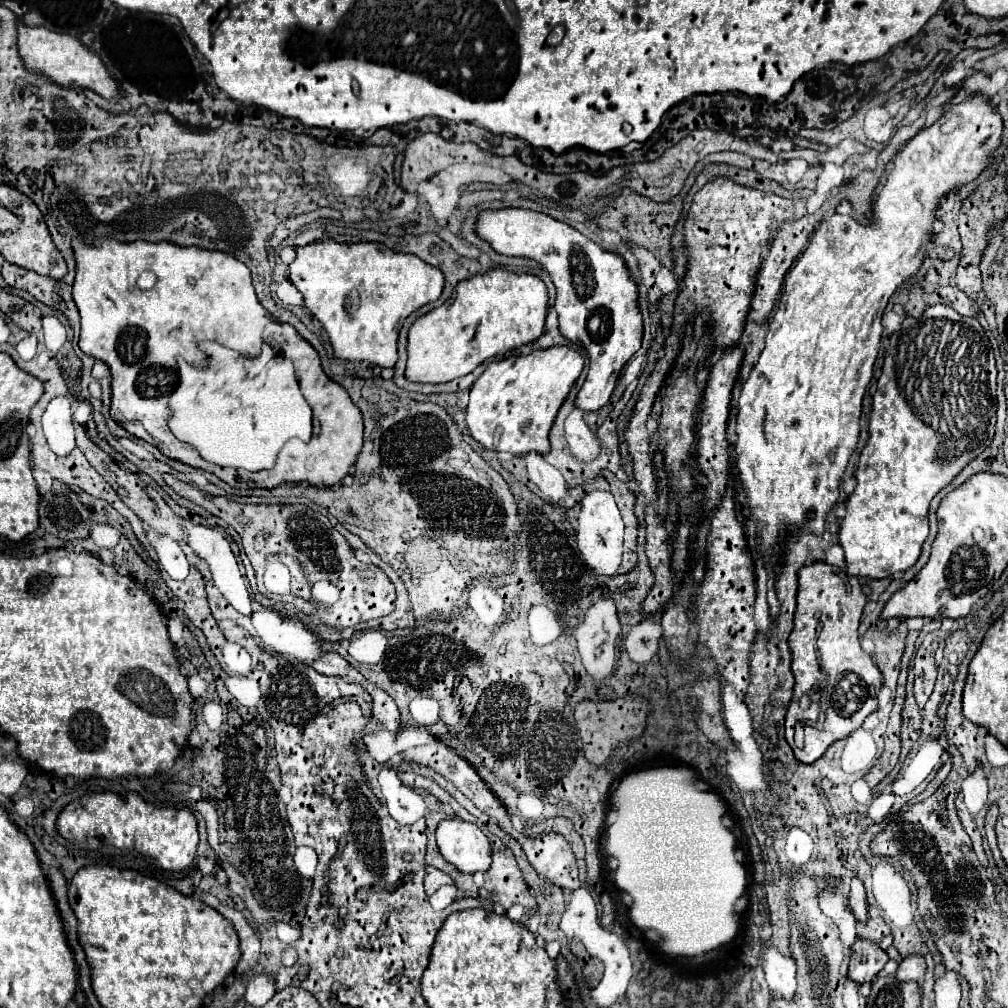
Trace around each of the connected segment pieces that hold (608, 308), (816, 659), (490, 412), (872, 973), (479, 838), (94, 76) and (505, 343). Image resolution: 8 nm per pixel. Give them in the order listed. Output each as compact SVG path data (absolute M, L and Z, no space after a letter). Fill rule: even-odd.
M505 208L505 210L483 210L477 216L475 232L479 238L487 240L491 248L505 256L525 256L539 262L551 276L557 298L555 298L555 310L559 314L559 332L573 344L581 344L591 360L587 380L577 394L577 408L581 410L599 410L607 404L617 376L625 362L641 348L643 338L643 316L639 310L639 288L637 282L631 278L629 268L623 260L623 256L609 252L583 236L579 230L571 228L565 222L559 222L547 214L535 212L535 210L521 210L521 208Z
M825 562L807 564L799 568L797 576L795 628L789 636L795 688L785 716L785 736L795 758L803 764L811 764L821 758L833 742L847 738L877 710L877 692L883 684L883 676L873 658L859 644L857 628L867 602L859 578L847 578L845 570ZM803 698L809 700L807 708L801 706ZM797 724L805 730L805 744L801 748L795 746L793 740Z
M569 346L533 350L527 356L509 356L491 362L471 388L467 406L467 426L471 436L487 450L523 456L529 452L549 452L549 428L569 396L571 386L581 376L585 358Z
M857 938L851 946L851 962L849 962L849 976L853 982L863 984L871 982L881 970L883 964L889 960L887 952L879 948L879 944L871 940Z
M461 818L441 820L435 836L443 858L461 872L475 874L489 870L491 844L477 824Z
M17 20L17 52L25 64L25 70L43 74L47 80L59 84L61 88L91 88L107 100L121 96L119 84L109 76L109 72L101 64L101 58L73 36L49 32L43 26L27 26L23 20Z
M491 268L485 274L457 284L447 308L433 308L413 322L409 330L405 378L409 382L429 384L451 382L473 372L499 352L535 342L543 334L547 300L547 288L537 276L509 272L505 268Z

